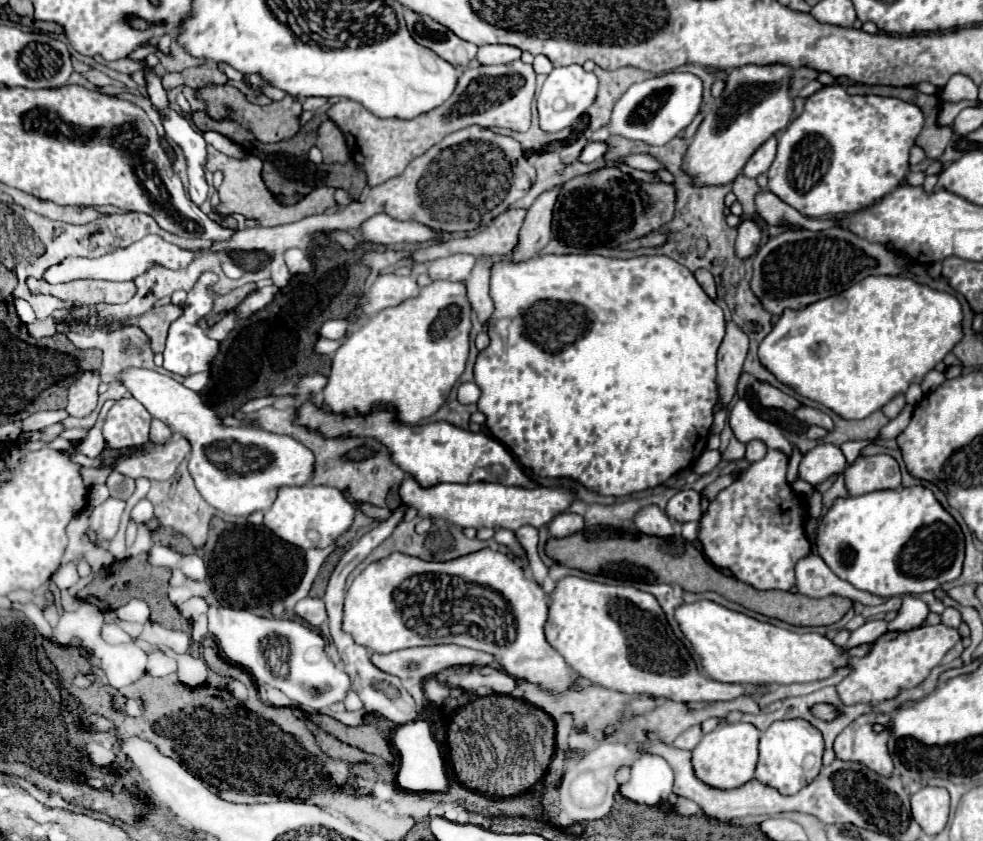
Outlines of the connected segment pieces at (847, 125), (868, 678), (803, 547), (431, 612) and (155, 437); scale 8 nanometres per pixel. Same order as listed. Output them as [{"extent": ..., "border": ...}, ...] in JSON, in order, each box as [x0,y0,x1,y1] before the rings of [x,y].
[{"extent":[766,86,924,218],"border":[[[842,86],[822,88],[806,100],[804,112],[778,136],[778,152],[766,172],[768,190],[808,218],[858,212],[890,194],[904,180],[910,168],[910,148],[922,126],[924,112],[912,102],[890,96],[850,96]]]},{"extent":[836,624,960,704],"border":[[[944,624],[920,626],[908,632],[886,632],[880,636],[872,650],[864,658],[850,660],[852,672],[836,686],[844,704],[854,702],[880,702],[884,698],[894,698],[902,688],[912,688],[920,684],[930,668],[940,664],[944,654],[960,640],[960,634],[954,628]]]},{"extent":[698,450,810,590],"border":[[[768,450],[762,460],[750,464],[728,488],[718,492],[700,518],[698,540],[706,558],[758,590],[792,590],[798,560],[810,556],[804,532],[806,508],[786,480],[788,460],[784,452]]]},{"extent":[342,548,584,694],"border":[[[482,548],[478,552],[470,552],[466,556],[460,556],[460,558],[448,560],[448,562],[426,562],[422,558],[416,558],[416,556],[408,556],[408,554],[402,554],[402,552],[392,552],[390,556],[378,560],[378,562],[372,562],[368,568],[364,568],[356,576],[352,586],[348,588],[346,600],[344,600],[344,624],[342,624],[342,630],[352,634],[358,644],[370,648],[372,652],[394,652],[394,650],[402,650],[402,648],[410,648],[410,646],[430,646],[430,644],[460,644],[460,646],[466,646],[466,648],[474,648],[474,650],[482,650],[482,652],[492,654],[506,674],[510,674],[514,678],[522,678],[522,680],[526,680],[530,684],[536,684],[540,690],[544,690],[548,694],[564,694],[568,690],[580,692],[580,690],[584,690],[582,682],[572,674],[572,670],[568,668],[564,658],[548,644],[548,640],[544,636],[546,618],[548,618],[548,594],[528,574],[528,570],[524,568],[524,564],[520,564],[518,558],[510,558],[508,554],[496,552],[492,548]]]},{"extent":[150,420,174,444],"border":[[[152,420],[152,426],[150,426],[150,440],[154,444],[168,444],[170,440],[174,438],[174,432],[162,424],[160,420]]]}]

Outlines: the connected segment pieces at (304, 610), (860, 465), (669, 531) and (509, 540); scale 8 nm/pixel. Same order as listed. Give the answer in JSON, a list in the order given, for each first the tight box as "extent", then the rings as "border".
[{"extent":[294,598,328,628],"border":[[[304,598],[294,606],[294,612],[298,616],[302,616],[314,628],[318,628],[320,624],[324,624],[328,620],[326,606],[324,606],[322,598]]]},{"extent":[844,454,900,496],"border":[[[888,454],[860,456],[854,466],[844,470],[850,496],[862,496],[874,490],[900,488],[900,468]]]},{"extent":[634,506,676,538],"border":[[[646,506],[644,510],[640,510],[636,514],[634,522],[636,522],[638,530],[644,532],[644,534],[648,534],[648,536],[668,538],[668,536],[674,536],[676,534],[674,522],[658,506]]]},{"extent":[494,528,526,564],"border":[[[500,528],[496,530],[494,534],[494,540],[498,542],[498,544],[506,544],[524,564],[526,564],[526,560],[524,560],[524,550],[522,550],[522,546],[518,544],[518,540],[516,540],[516,536],[514,536],[514,532]]]}]

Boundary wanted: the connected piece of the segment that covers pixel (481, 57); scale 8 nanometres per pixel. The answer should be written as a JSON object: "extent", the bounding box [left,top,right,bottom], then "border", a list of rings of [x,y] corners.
{"extent":[478,44,520,64],"border":[[[494,44],[494,46],[480,46],[478,50],[478,62],[480,64],[508,64],[520,58],[520,50],[514,46],[502,46],[502,44]]]}

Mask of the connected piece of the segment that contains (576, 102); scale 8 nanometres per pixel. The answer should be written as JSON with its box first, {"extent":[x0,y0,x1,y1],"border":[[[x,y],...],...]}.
{"extent":[540,64,598,132],"border":[[[578,64],[554,68],[544,82],[544,94],[540,94],[540,128],[544,132],[558,132],[562,128],[572,126],[594,104],[596,94],[598,94],[596,74],[584,72],[584,68]]]}

